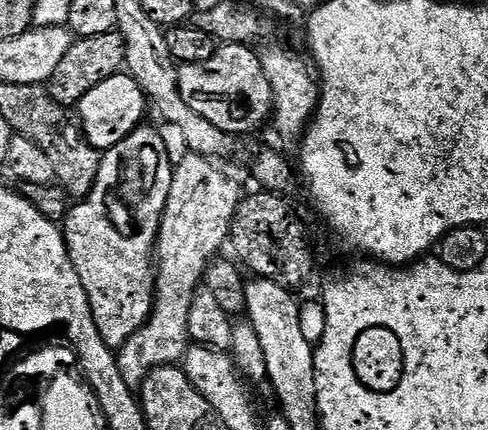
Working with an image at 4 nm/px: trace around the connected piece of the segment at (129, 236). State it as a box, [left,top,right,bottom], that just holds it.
[62,125,174,352]

